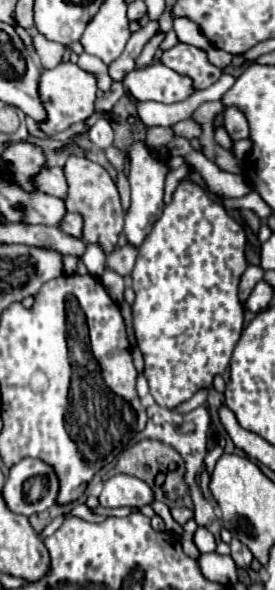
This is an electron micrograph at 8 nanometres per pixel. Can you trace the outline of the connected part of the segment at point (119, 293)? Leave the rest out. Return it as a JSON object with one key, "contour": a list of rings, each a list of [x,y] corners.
{"contour":[[[105,268],[103,276],[101,276],[101,282],[115,302],[123,302],[123,290],[125,290],[125,284],[127,284],[127,280],[123,276],[119,276],[111,268]]]}

